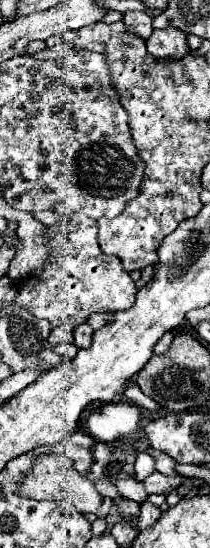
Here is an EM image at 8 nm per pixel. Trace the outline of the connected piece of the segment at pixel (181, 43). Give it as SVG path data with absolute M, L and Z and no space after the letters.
M175 28L155 30L147 40L147 52L155 60L181 60L189 52L187 36Z

